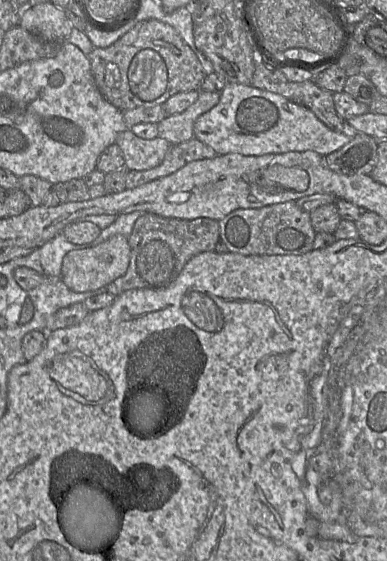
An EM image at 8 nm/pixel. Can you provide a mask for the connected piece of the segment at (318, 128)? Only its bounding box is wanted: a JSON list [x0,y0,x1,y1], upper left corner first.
[194,83,357,156]

